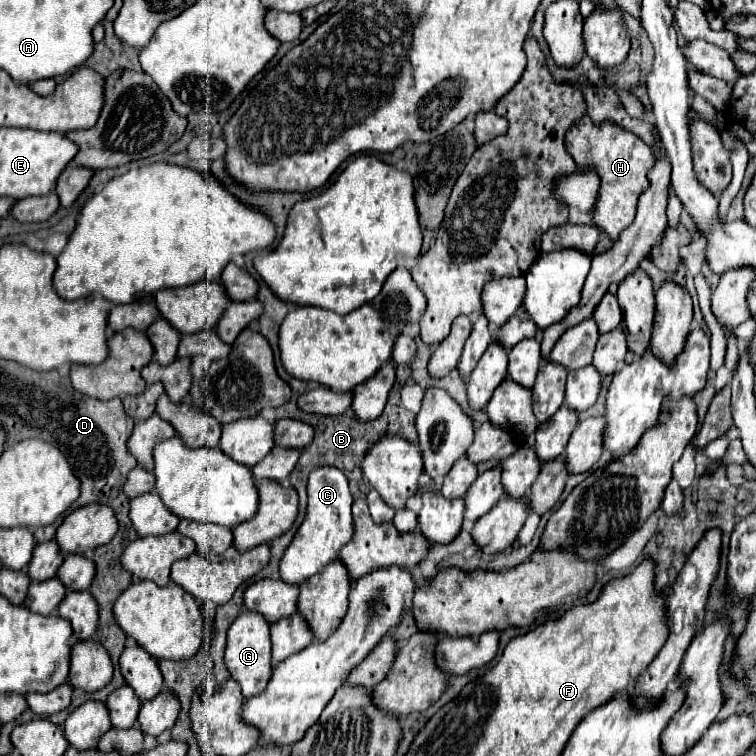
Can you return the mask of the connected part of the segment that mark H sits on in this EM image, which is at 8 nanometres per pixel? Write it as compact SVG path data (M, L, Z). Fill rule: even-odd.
M589 116L581 118L581 122L577 122L573 130L569 130L569 134L565 136L565 146L579 170L593 166L593 170L597 172L601 184L591 224L607 232L607 236L615 242L619 234L633 222L637 198L649 186L647 172L655 162L651 146L643 144L635 134L629 134L627 130L617 130L617 126L609 126L609 122L597 126L591 122Z

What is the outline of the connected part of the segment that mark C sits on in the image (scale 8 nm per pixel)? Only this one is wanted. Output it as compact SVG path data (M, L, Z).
M321 466L309 474L307 482L307 512L305 518L285 550L279 566L279 576L287 584L297 584L301 578L321 572L327 564L337 560L337 554L345 542L353 536L353 516L351 516L353 496L349 490L347 476L333 466Z

